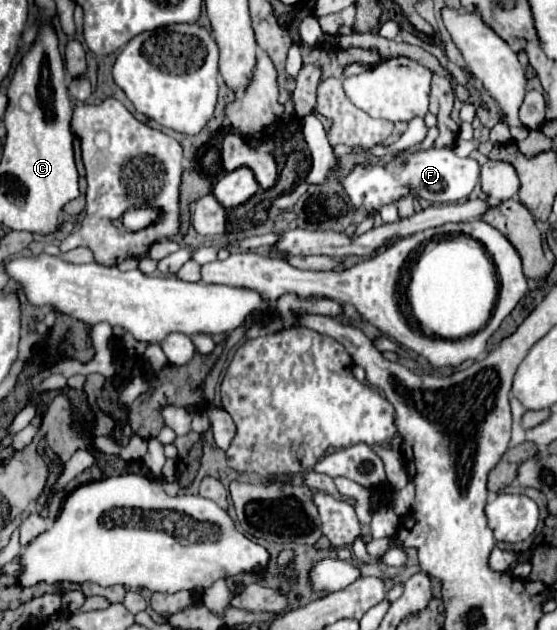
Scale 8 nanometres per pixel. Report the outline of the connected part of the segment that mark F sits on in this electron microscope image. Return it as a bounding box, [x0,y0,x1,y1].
[341,149,481,211]

